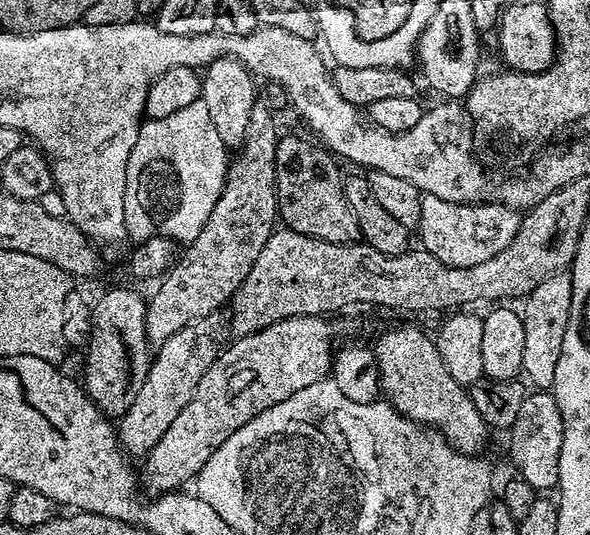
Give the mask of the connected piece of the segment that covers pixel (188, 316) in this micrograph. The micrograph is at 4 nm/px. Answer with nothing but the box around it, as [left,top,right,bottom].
[145,100,280,347]

